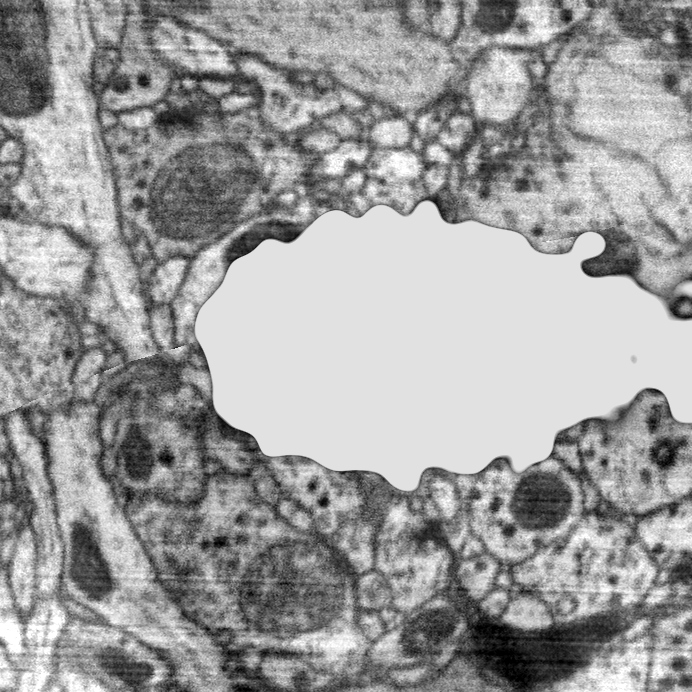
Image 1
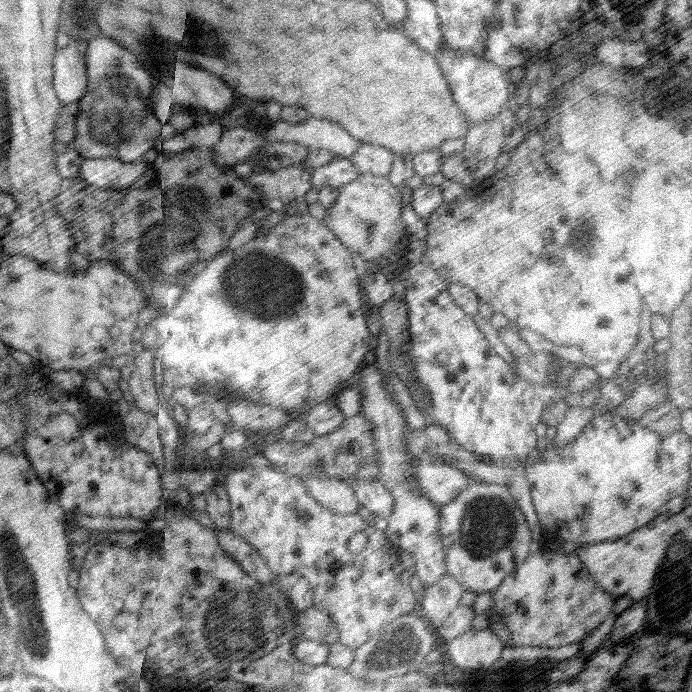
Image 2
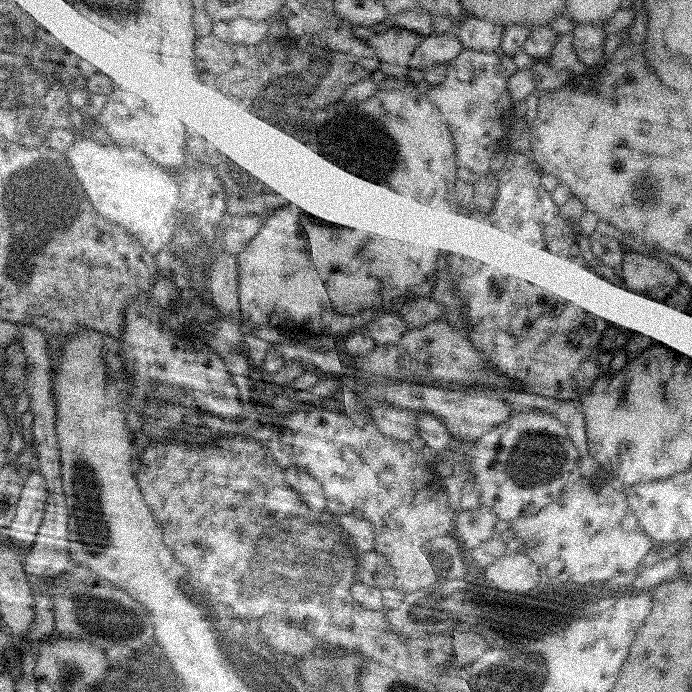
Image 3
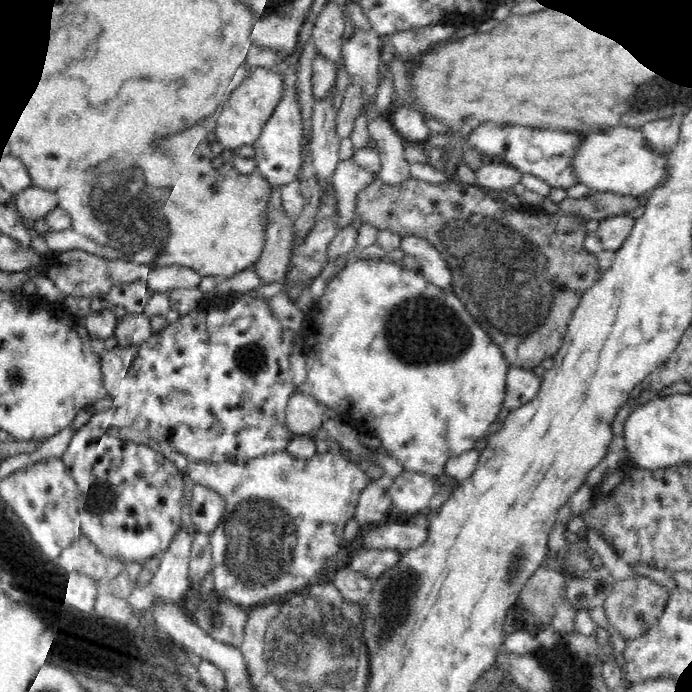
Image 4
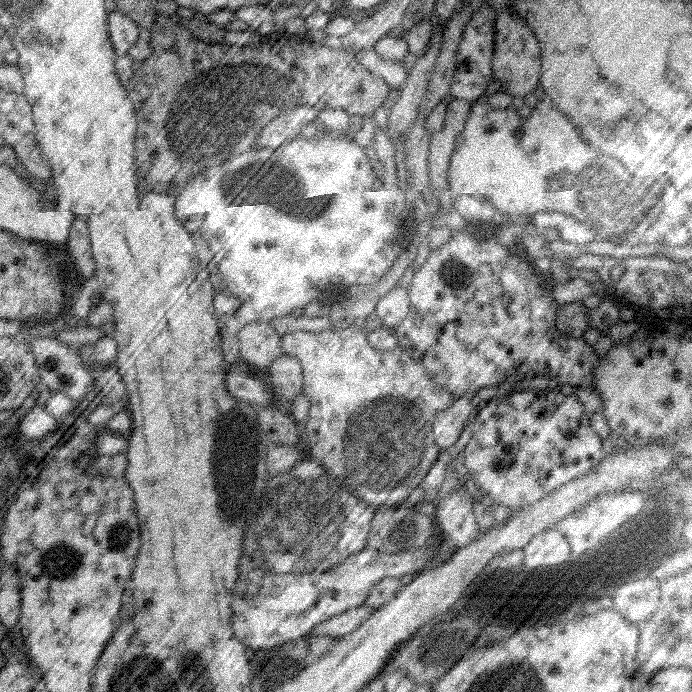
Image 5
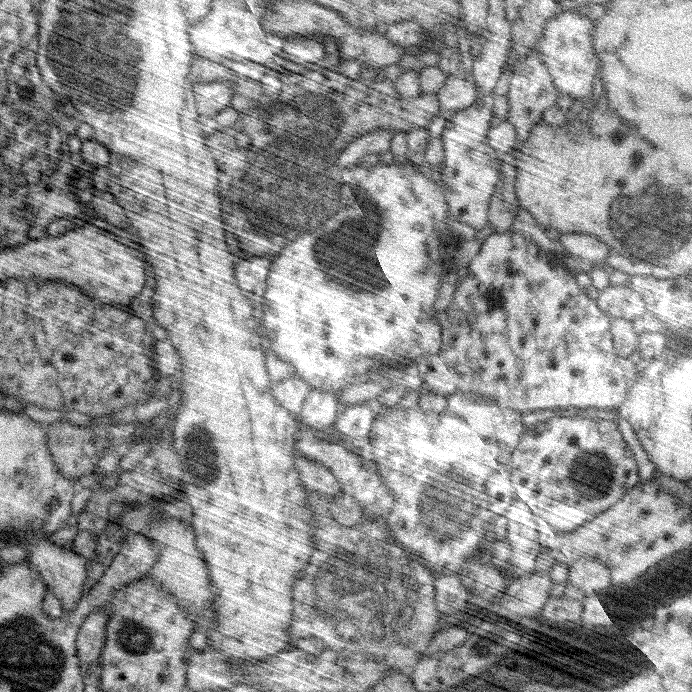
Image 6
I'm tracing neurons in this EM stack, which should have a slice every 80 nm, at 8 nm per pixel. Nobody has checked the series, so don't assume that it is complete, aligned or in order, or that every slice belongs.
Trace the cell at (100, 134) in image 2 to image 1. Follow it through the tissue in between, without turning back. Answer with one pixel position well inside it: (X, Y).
(138, 80)

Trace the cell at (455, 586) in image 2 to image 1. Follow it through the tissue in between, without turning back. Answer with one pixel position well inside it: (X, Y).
(476, 576)

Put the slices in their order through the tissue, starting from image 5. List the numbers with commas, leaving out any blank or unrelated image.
5, 4, 6, 1, 3, 2

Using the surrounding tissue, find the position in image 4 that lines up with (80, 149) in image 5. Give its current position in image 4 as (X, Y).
(616, 362)

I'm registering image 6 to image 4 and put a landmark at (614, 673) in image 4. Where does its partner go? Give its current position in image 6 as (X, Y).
(71, 524)

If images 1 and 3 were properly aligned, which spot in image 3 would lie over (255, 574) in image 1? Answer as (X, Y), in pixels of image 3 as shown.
(263, 544)

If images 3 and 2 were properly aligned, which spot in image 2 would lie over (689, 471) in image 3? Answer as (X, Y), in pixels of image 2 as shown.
(643, 531)

